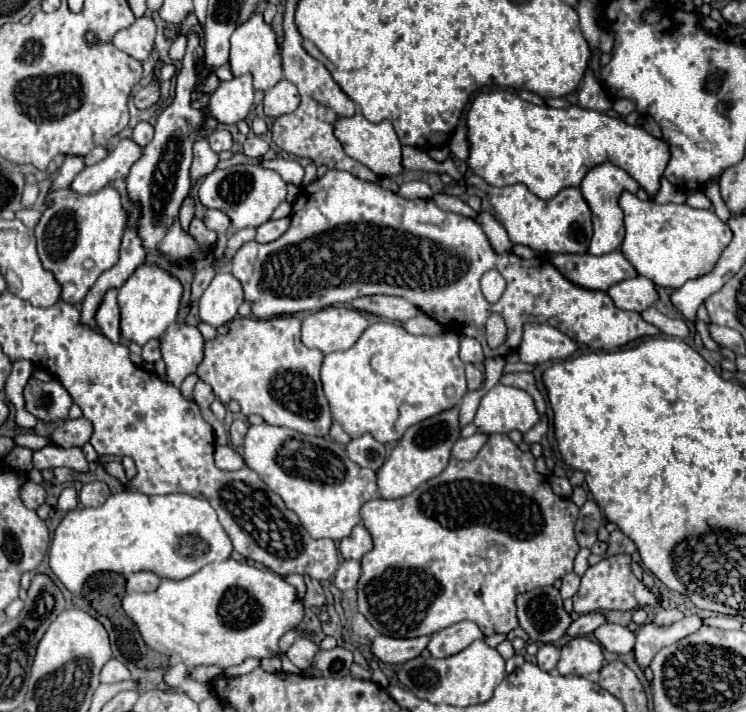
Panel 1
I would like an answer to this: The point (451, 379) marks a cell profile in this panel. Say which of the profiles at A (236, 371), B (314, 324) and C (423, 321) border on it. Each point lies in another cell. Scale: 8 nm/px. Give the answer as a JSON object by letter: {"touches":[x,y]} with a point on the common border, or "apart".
{"A":{"touches":[323,389]},"B":{"touches":[350,346]},"C":{"touches":[420,334]}}

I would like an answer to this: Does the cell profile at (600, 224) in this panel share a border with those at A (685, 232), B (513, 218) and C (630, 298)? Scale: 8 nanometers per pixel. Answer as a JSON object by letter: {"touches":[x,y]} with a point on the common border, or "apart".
{"A":{"touches":[623,214]},"B":{"touches":[591,216]},"C":"apart"}

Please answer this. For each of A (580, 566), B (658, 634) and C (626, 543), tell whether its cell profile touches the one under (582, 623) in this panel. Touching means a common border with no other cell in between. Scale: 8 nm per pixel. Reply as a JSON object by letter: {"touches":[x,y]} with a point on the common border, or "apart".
{"A":"apart","B":"apart","C":"apart"}

